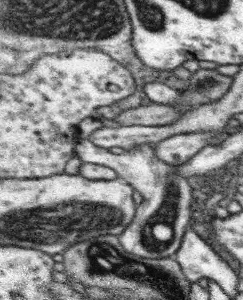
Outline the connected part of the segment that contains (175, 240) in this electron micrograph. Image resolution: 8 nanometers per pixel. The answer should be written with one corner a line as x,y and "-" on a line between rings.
82,138
77,147
78,156
86,163
97,163
115,169
120,177
134,185
136,191
144,197
139,205
135,223
128,227
119,240
124,249
134,256
146,259
164,259
175,257
183,246
184,238
190,229
191,215
196,208
194,189
190,179
179,173
179,166
166,163
158,156
152,143
140,145
124,152
112,153
110,149
100,147
88,138

